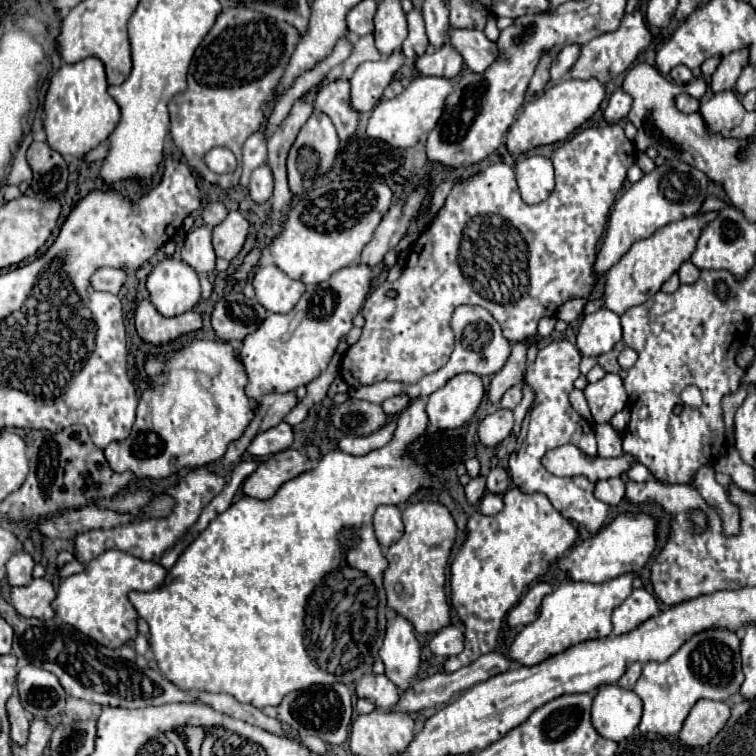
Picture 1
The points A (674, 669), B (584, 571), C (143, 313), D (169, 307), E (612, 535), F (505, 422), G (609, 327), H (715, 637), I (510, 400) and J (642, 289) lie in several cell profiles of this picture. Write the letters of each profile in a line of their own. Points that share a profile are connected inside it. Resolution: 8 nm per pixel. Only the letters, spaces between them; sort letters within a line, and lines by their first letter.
A H
B E
C
D
F
G
I
J

